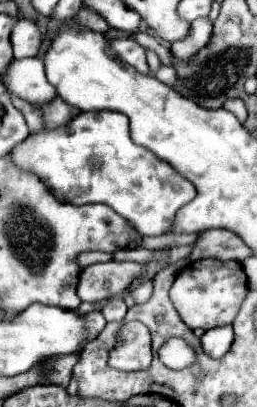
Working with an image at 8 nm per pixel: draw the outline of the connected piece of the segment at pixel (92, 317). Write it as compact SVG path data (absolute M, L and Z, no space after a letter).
M100 311L86 313L84 315L84 321L86 321L86 329L88 329L88 337L90 339L96 339L100 335L100 331L104 329L104 325L106 325L106 319L102 317Z

